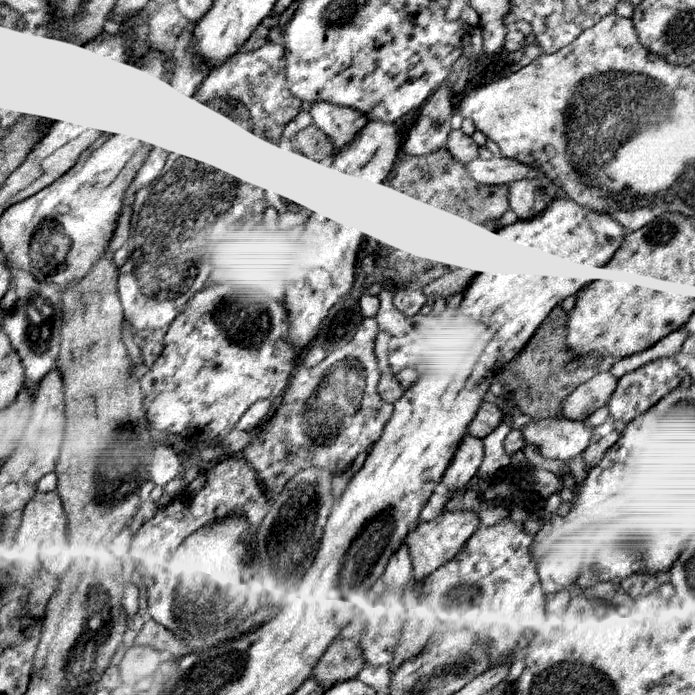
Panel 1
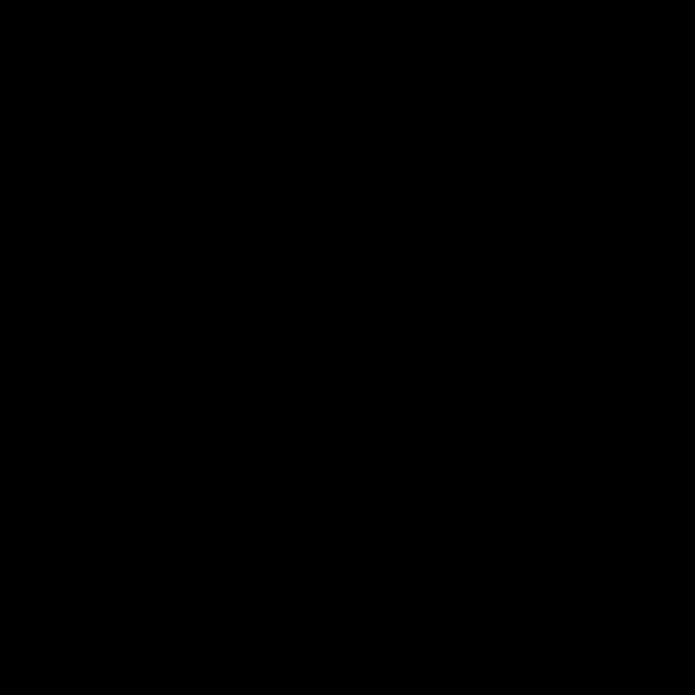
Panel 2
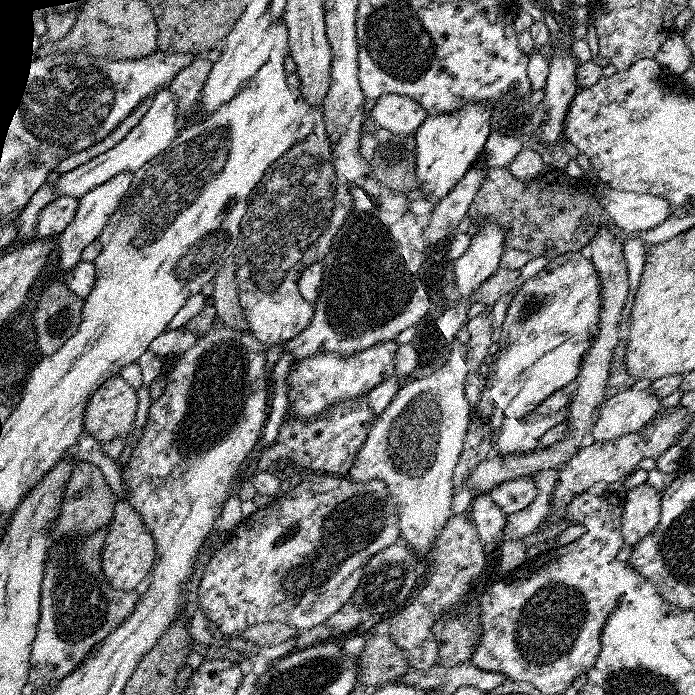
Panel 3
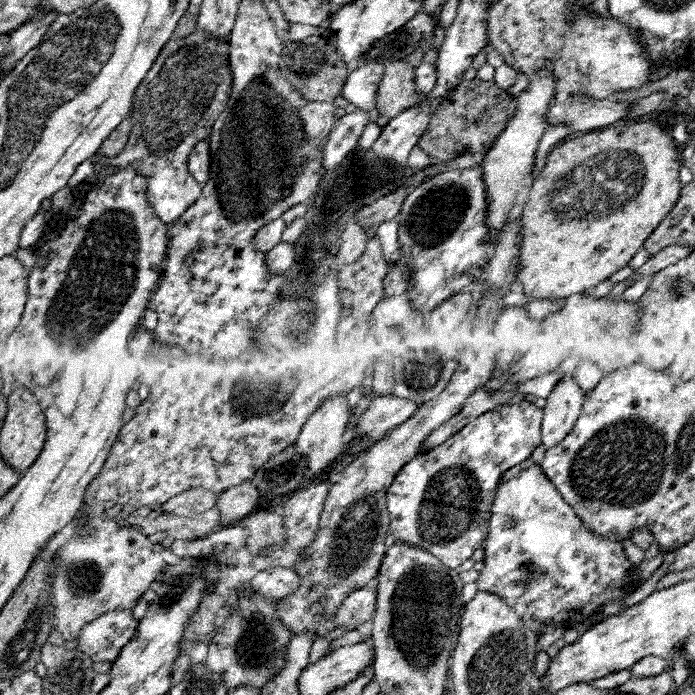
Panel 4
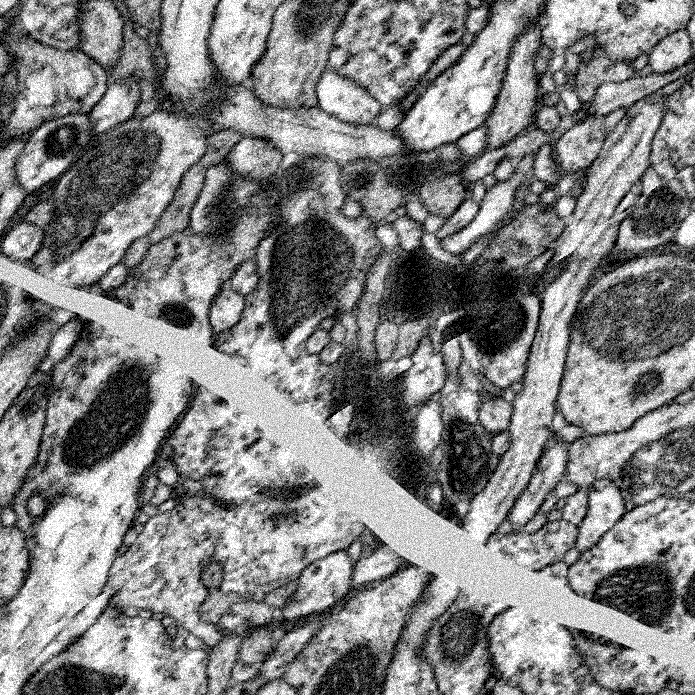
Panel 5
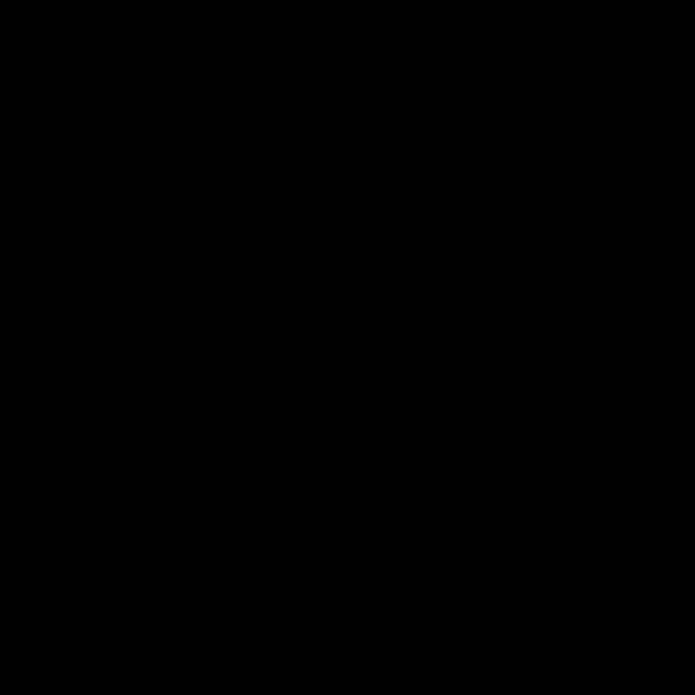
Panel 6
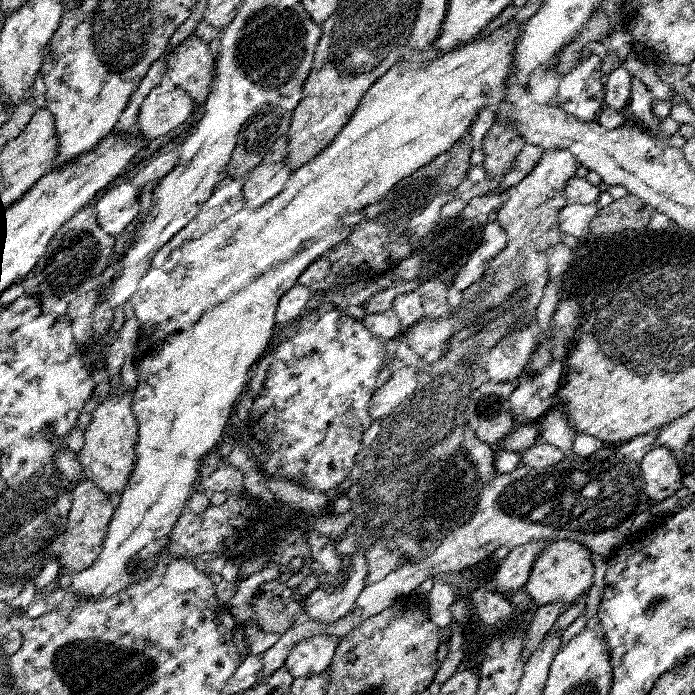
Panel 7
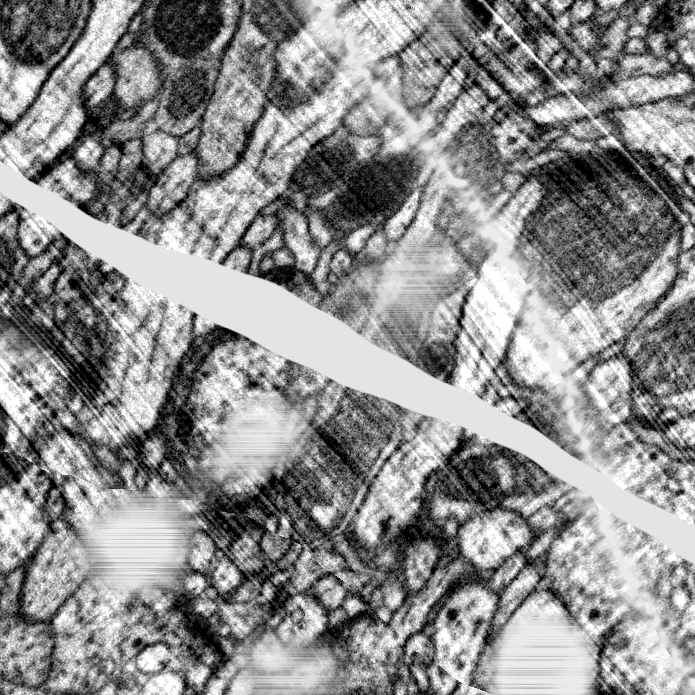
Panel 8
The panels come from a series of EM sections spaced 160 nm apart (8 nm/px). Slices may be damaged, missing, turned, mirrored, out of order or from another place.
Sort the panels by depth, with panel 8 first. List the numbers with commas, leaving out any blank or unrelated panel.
8, 7, 5, 4, 3, 1

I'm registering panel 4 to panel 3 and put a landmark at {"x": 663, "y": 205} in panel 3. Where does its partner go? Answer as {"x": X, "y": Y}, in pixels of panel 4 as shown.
{"x": 570, "y": 113}

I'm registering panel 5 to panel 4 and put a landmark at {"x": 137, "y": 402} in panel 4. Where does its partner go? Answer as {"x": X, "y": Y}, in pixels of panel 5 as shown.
{"x": 130, "y": 539}

